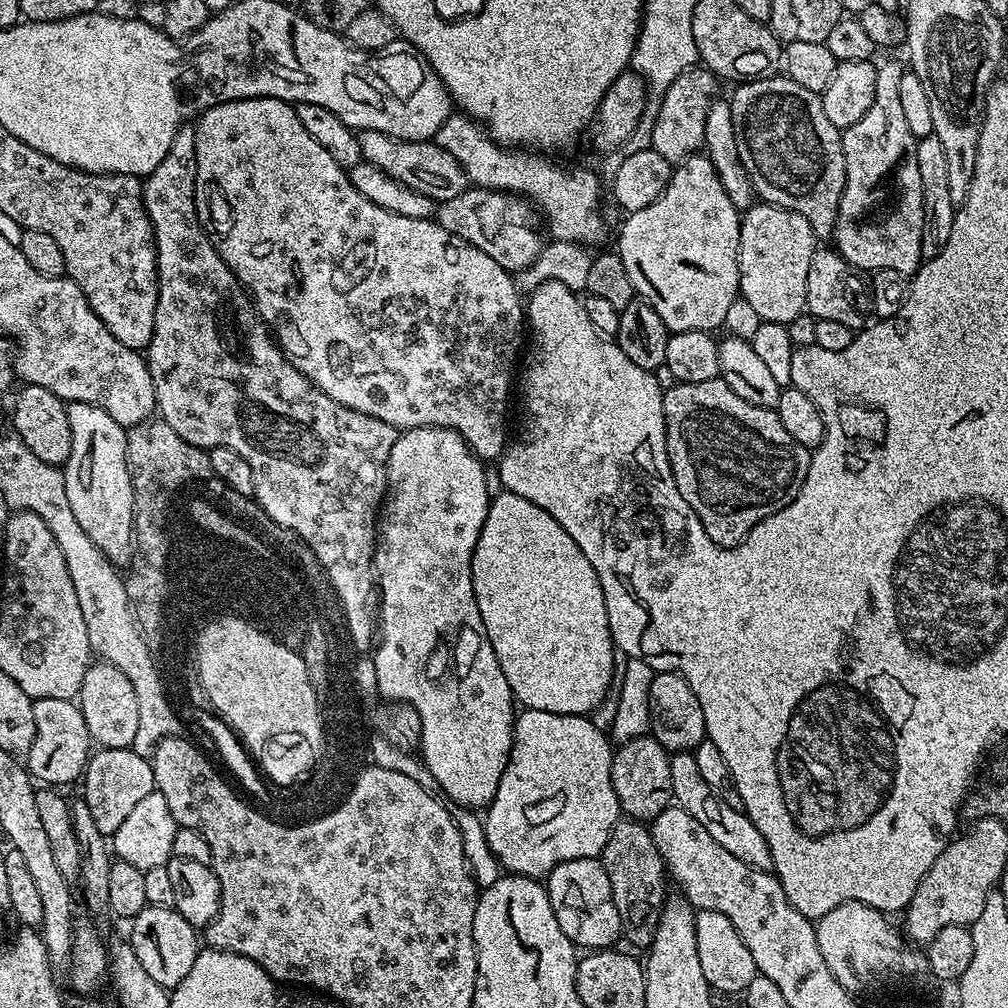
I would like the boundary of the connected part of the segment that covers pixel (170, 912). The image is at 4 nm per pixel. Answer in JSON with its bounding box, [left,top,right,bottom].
[130,905,202,990]

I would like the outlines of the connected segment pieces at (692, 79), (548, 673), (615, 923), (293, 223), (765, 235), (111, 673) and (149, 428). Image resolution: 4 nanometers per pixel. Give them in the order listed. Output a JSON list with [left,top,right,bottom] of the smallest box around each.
[[650,66,718,166],[472,490,617,716],[546,858,622,950],[194,96,526,461],[738,202,818,325],[78,662,138,748],[126,418,211,560]]

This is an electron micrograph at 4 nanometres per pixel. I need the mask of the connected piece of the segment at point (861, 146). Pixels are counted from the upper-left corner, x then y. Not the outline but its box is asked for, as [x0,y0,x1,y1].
[832,60,922,274]

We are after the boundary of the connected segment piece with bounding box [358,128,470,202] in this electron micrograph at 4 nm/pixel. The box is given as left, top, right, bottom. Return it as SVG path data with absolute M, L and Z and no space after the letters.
M366 128L358 135L358 146L362 146L366 162L390 174L390 178L402 182L402 186L410 186L420 194L426 194L431 200L449 200L462 194L470 186L468 176L462 166L458 166L458 161L432 140L396 140L390 134Z

